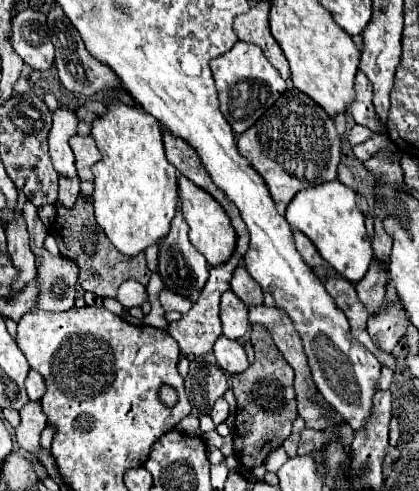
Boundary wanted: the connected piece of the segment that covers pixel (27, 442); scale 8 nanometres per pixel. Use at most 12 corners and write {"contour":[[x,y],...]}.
{"contour":[[40,402],[20,410],[16,428],[18,446],[28,452],[38,448],[46,426]]}

